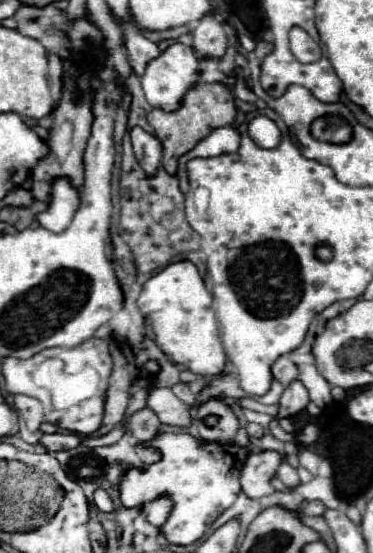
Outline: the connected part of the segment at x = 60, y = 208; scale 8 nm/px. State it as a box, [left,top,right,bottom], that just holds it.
[36,177,78,233]

